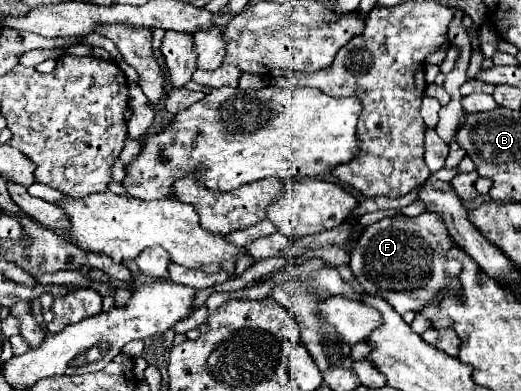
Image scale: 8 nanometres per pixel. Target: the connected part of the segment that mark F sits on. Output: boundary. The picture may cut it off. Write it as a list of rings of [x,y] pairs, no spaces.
[[[423,212],[415,218],[393,216],[365,228],[351,252],[349,266],[367,294],[381,296],[403,316],[405,312],[421,312],[429,300],[437,300],[437,292],[453,288],[453,276],[461,272],[461,264],[445,256],[453,246],[455,242],[437,214]]]

